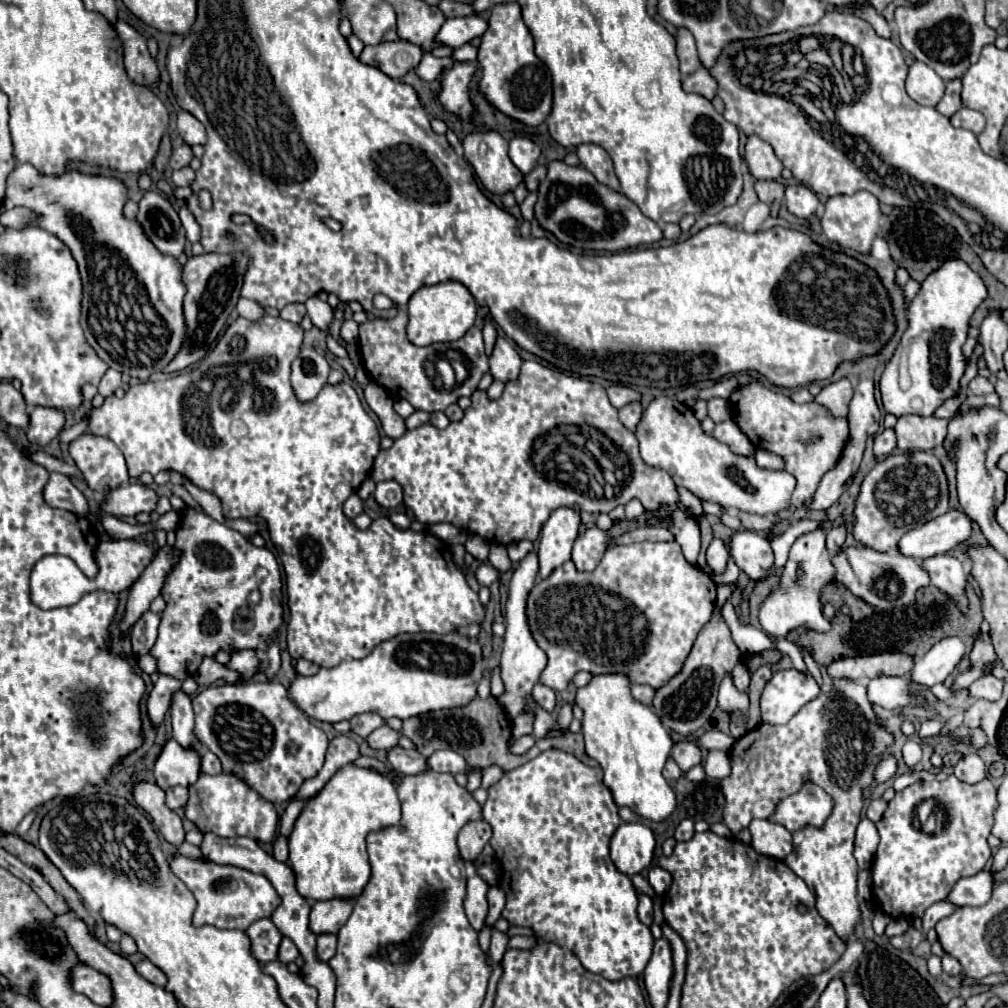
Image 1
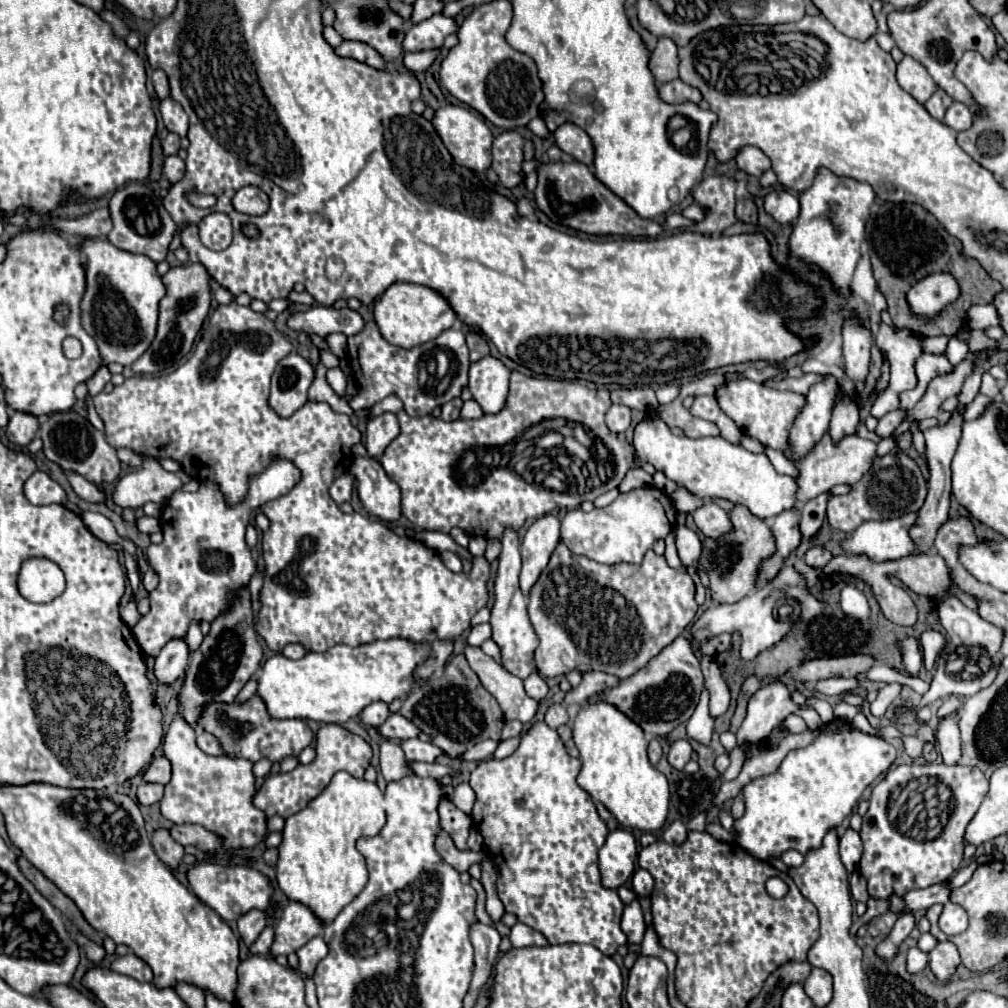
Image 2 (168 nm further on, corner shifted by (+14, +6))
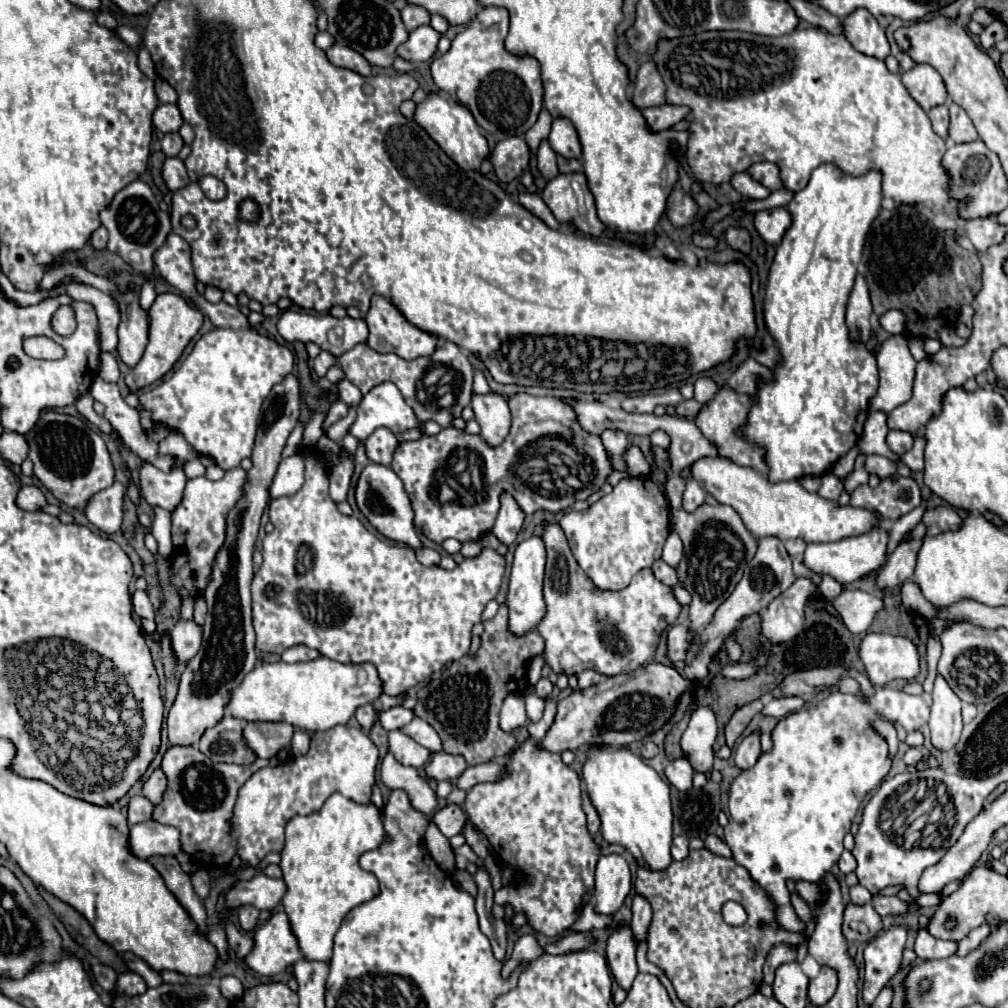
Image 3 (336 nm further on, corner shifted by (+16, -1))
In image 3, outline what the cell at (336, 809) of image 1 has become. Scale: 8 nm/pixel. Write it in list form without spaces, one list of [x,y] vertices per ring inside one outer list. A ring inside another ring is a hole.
[[[338,792],[332,794],[316,814],[294,816],[286,826],[286,846],[282,850],[280,868],[288,892],[282,906],[288,914],[292,932],[306,960],[328,962],[332,958],[332,940],[344,916],[374,896],[378,896],[378,880],[358,866],[358,858],[384,844],[386,832],[380,812],[374,804],[356,804]]]

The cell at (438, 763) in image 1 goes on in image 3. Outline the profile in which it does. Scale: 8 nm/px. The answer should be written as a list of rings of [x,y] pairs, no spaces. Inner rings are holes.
[[[402,730],[388,732],[388,744],[390,744],[390,752],[394,754],[394,758],[404,766],[420,768],[420,766],[426,764],[428,756],[430,756],[430,752],[424,746],[414,742]]]

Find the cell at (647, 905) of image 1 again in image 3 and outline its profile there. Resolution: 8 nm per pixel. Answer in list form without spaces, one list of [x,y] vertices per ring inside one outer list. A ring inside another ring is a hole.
[[[624,928],[612,934],[606,942],[606,962],[610,968],[612,978],[622,990],[630,990],[638,966],[636,966],[636,942],[632,938],[632,930]]]

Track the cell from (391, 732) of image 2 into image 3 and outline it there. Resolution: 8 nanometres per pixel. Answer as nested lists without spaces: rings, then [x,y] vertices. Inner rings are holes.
[[[416,718],[410,724],[406,724],[402,730],[408,732],[408,736],[412,736],[418,744],[428,748],[430,752],[440,752],[442,750],[442,740],[440,740],[438,732],[426,720]]]

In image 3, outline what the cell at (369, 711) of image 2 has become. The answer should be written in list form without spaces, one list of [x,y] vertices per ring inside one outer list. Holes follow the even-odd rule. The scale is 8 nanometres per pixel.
[[[394,706],[386,712],[380,712],[380,722],[386,730],[394,730],[394,728],[402,728],[408,722],[412,722],[416,718],[414,710],[408,710],[404,706]]]

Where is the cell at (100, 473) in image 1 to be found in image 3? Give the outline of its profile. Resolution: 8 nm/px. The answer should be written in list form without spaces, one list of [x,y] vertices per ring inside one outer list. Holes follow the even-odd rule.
[[[48,410],[26,434],[26,442],[30,448],[28,458],[34,462],[34,476],[68,508],[84,512],[90,498],[114,482],[114,466],[106,444],[82,418]]]

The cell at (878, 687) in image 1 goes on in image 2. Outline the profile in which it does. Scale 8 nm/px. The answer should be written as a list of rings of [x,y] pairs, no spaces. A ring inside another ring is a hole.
[[[836,677],[836,679],[824,679],[814,685],[814,691],[820,691],[824,695],[844,695],[854,693],[858,689],[856,677]]]

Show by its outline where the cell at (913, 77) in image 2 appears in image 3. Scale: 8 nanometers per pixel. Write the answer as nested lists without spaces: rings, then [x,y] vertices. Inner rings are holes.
[[[918,64],[916,68],[902,74],[902,82],[912,98],[928,112],[934,106],[946,104],[948,92],[942,76],[930,64]]]

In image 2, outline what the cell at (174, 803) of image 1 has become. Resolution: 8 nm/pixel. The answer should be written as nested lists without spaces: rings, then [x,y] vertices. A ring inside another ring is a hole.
[[[142,783],[138,787],[138,801],[140,805],[154,805],[162,799],[164,793],[164,785],[160,783]]]

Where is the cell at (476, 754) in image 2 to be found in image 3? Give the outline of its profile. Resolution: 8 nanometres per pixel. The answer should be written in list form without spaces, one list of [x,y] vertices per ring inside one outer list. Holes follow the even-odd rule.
[[[436,752],[432,762],[426,766],[426,778],[436,782],[452,782],[466,770],[466,760],[462,756],[452,756],[446,752]]]

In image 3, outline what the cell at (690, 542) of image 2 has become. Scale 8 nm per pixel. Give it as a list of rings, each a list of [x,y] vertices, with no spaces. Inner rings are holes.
[[[670,532],[668,538],[666,538],[666,542],[664,542],[664,548],[662,548],[662,560],[668,566],[676,568],[676,564],[680,562],[682,554],[684,554],[684,548],[680,544],[680,536],[676,536],[676,532]]]

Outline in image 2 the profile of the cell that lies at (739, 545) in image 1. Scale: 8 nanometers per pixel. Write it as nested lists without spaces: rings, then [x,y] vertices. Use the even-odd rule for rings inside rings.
[[[708,501],[702,509],[694,511],[694,523],[710,539],[718,539],[734,529],[728,513],[712,501]]]

